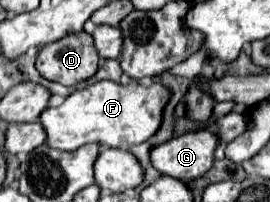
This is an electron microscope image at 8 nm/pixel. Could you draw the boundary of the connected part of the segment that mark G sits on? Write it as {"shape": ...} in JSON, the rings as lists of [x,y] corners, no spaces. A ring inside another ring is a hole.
{"shape":[[[198,129],[154,147],[150,159],[162,175],[188,183],[212,167],[216,145],[218,141],[212,131]]]}

